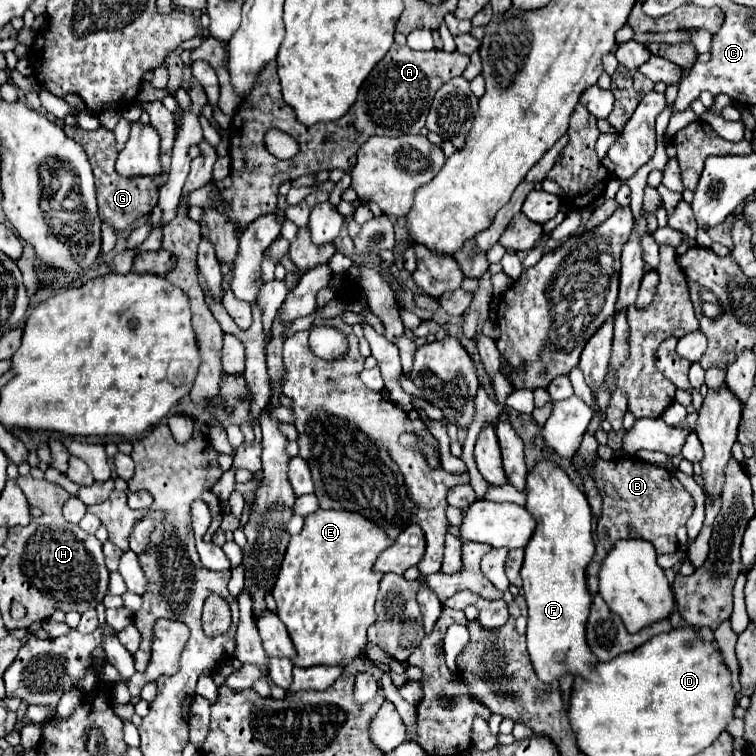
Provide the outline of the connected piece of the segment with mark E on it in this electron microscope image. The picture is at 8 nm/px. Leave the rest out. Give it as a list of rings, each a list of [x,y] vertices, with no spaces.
[[[316,510],[306,518],[302,532],[290,538],[272,596],[278,604],[278,618],[288,628],[288,634],[298,652],[298,656],[292,660],[294,666],[308,668],[318,664],[350,664],[356,656],[362,654],[364,644],[368,642],[366,630],[376,620],[374,602],[378,596],[380,580],[384,576],[374,572],[372,566],[378,554],[392,542],[394,540],[390,540],[372,520],[346,510]]]

